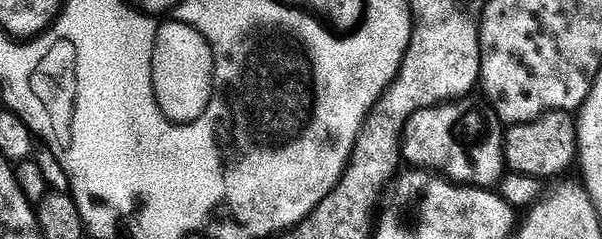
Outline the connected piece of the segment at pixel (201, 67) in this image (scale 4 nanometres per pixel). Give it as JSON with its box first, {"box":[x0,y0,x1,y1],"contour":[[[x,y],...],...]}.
{"box":[150,17,210,121],"contour":[[[170,17],[159,31],[157,28],[150,56],[156,73],[158,99],[168,117],[176,121],[194,119],[204,109],[210,95],[210,43],[197,29]]]}

